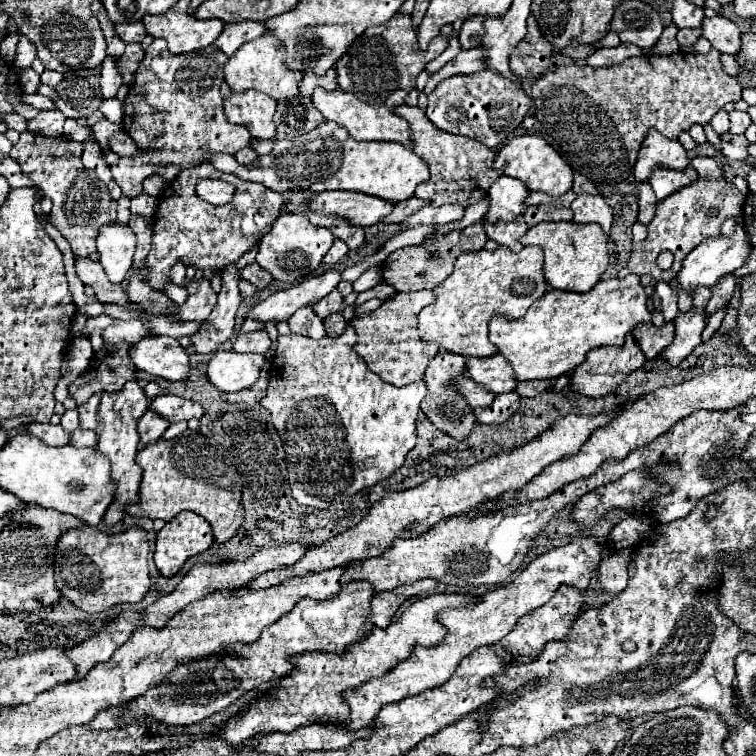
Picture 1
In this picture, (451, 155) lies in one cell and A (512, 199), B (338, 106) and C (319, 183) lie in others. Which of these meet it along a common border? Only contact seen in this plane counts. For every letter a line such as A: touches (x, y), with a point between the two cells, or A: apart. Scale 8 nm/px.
A: touches (490, 184)
B: touches (407, 122)
C: touches (428, 168)

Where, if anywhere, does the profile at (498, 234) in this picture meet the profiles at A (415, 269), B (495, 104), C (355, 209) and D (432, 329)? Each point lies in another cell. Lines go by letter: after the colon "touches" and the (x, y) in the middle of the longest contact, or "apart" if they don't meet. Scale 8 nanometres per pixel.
A: touches (484, 230)
B: apart
C: apart
D: touches (511, 249)

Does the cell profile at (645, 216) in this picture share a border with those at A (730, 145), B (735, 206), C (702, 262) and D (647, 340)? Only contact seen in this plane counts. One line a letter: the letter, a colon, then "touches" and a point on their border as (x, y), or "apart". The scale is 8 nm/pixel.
A: apart
B: touches (653, 215)
C: apart
D: apart

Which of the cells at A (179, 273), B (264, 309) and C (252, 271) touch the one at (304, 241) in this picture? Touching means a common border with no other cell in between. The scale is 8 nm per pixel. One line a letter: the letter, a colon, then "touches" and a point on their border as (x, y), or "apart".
A: apart
B: touches (303, 280)
C: touches (264, 269)

